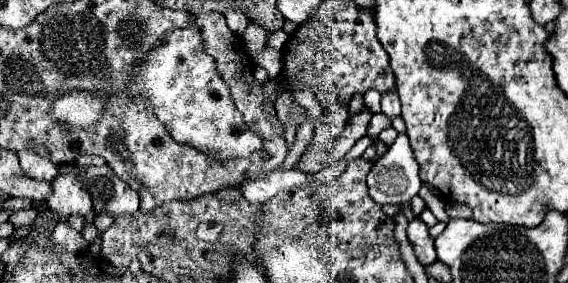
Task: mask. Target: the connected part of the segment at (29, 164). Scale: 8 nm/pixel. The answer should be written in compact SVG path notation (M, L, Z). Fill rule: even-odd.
M21 152L19 160L21 160L23 174L33 178L33 180L47 180L47 182L51 182L57 176L57 164L37 156L35 152Z

